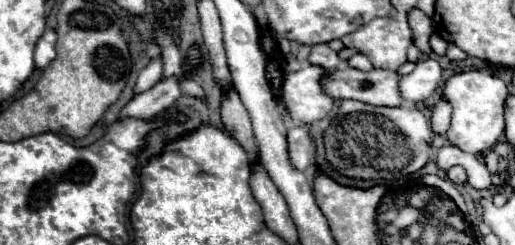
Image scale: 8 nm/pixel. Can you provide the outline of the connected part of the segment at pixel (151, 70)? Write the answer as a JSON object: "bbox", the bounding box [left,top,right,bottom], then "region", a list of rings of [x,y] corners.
{"bbox":[134,58,162,94],"region":[[[154,58],[138,76],[138,82],[134,86],[134,94],[142,94],[146,90],[150,90],[162,76],[162,60]]]}

